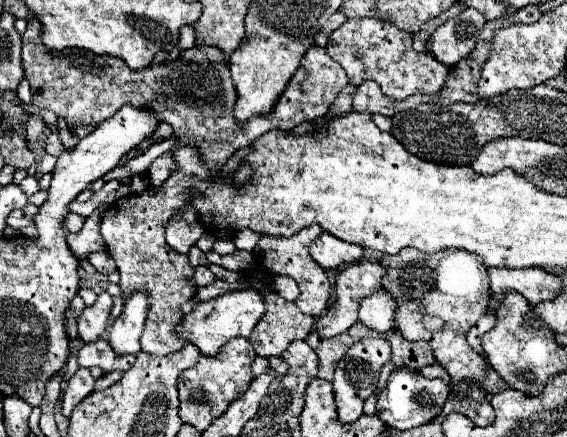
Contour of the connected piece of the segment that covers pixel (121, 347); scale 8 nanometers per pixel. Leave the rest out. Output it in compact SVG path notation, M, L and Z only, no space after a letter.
M109 284L107 292L113 296L119 296L125 306L119 318L115 318L111 332L109 332L109 344L119 354L135 354L139 352L139 338L143 332L143 324L147 318L149 308L149 290L135 290L131 296L123 294L123 288L119 284Z

